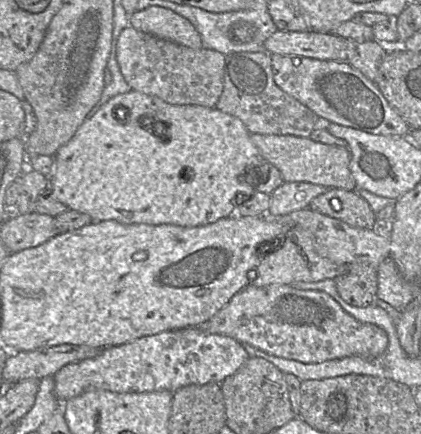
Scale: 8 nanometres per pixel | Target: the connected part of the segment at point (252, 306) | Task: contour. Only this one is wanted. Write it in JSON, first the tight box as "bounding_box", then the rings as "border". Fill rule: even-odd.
{"bounding_box":[199,284,388,363],"border":[[[250,284],[199,328],[302,363],[321,363],[349,356],[374,359],[382,355],[388,345],[383,329],[357,321],[329,294],[297,290],[290,285],[257,288]]]}

